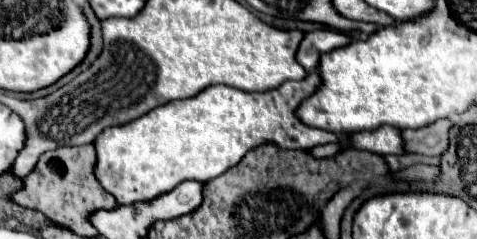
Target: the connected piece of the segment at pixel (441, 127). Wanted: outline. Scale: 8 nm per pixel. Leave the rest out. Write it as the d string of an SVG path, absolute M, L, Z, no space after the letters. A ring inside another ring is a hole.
M439 119L437 123L431 123L421 129L405 129L401 131L401 137L405 139L405 151L407 153L421 153L439 157L447 145L449 145L449 127L453 123L449 119Z

